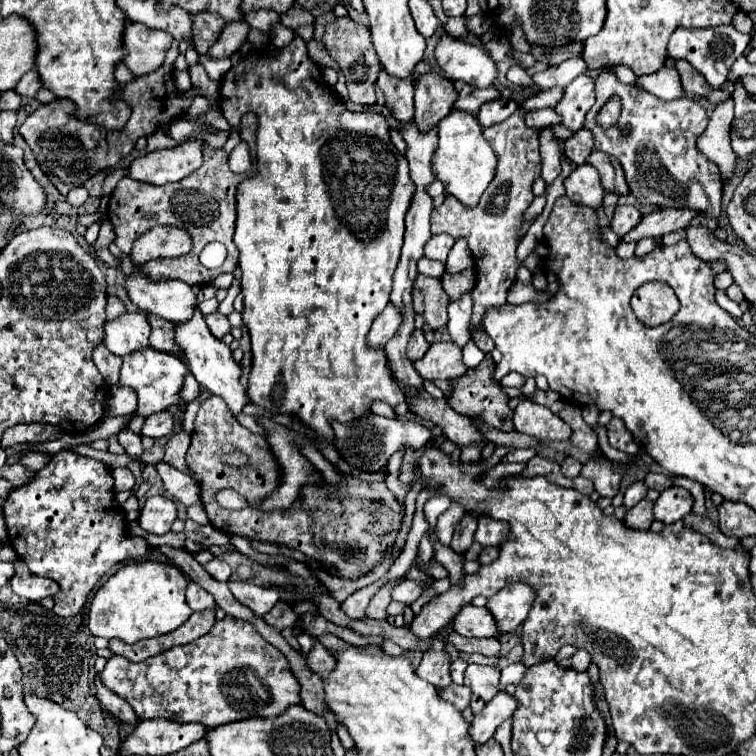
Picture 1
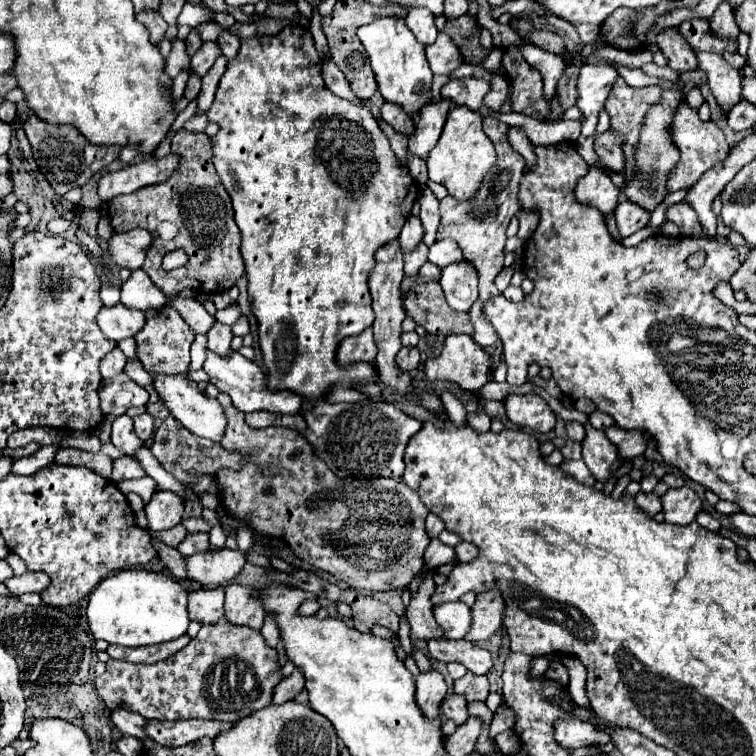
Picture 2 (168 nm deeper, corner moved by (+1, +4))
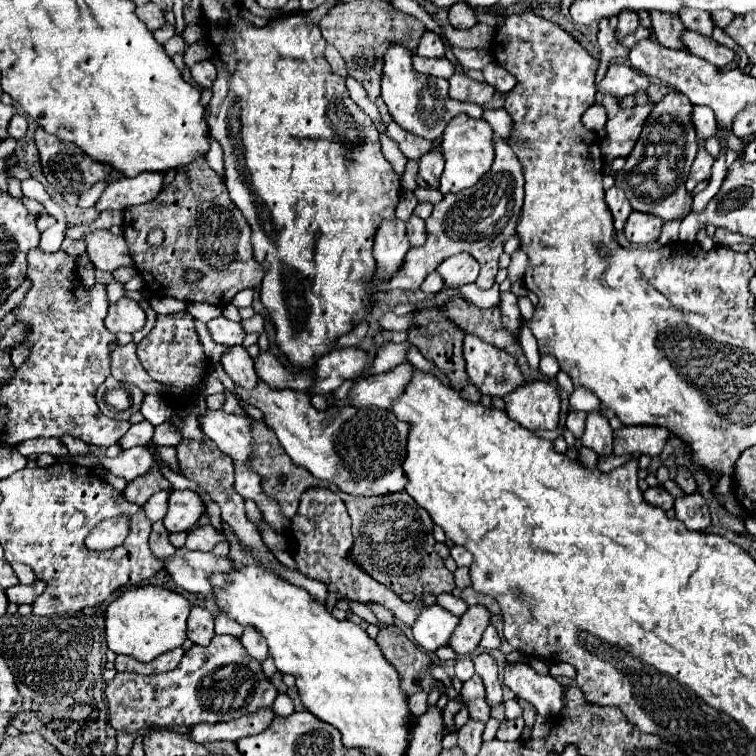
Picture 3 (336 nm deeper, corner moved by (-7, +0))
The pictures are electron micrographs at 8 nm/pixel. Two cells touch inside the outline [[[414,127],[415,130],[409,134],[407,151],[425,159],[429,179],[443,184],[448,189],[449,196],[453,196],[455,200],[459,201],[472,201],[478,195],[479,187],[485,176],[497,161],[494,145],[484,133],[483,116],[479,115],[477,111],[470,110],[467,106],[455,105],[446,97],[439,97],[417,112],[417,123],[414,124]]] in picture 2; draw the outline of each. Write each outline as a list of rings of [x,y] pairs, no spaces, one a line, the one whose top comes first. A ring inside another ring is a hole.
[[[439,97],[417,112],[415,130],[409,134],[407,151],[419,158],[426,159],[430,150],[440,139],[446,117],[455,103],[446,97]]]
[[[454,105],[449,110],[440,139],[425,159],[429,179],[443,184],[449,196],[459,201],[472,201],[478,195],[479,187],[495,161],[497,154],[492,141],[484,133],[483,116],[463,105]]]

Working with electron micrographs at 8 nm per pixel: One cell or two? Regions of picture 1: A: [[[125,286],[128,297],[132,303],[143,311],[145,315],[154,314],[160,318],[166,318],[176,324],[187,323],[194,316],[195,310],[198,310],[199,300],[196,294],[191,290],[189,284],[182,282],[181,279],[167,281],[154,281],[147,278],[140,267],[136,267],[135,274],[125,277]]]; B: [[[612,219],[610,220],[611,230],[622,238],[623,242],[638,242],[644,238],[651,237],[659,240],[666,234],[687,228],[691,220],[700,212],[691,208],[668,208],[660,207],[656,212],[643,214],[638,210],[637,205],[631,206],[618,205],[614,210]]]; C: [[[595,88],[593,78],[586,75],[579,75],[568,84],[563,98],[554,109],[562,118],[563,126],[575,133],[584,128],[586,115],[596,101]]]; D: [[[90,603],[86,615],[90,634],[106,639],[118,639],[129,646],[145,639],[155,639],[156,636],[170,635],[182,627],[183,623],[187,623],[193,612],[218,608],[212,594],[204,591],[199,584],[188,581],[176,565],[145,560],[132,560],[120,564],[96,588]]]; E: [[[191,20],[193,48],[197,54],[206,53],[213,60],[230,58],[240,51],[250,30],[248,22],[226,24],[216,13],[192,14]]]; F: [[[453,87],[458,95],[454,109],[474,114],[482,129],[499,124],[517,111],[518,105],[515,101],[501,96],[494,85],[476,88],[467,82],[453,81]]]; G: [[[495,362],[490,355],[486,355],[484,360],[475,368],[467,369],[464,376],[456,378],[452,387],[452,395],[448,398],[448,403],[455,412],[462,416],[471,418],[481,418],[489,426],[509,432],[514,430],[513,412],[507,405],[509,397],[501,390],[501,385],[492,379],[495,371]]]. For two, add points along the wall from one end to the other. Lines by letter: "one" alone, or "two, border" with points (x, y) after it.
A: one
B: two, border (644, 214), (634, 227), (622, 239)
C: one
D: two, border (188, 581), (184, 598), (186, 604), (193, 611)
E: two, border (226, 24), (207, 49), (207, 52)
F: two, border (501, 96), (485, 102), (475, 116)
G: one

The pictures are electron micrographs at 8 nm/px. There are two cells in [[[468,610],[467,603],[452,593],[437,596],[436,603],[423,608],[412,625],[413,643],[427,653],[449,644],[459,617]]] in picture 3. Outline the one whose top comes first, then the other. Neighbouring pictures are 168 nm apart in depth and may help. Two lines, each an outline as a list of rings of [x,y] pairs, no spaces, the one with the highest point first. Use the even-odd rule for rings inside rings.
[[[443,593],[437,596],[436,605],[448,610],[450,614],[461,617],[468,610],[467,603],[452,593]]]
[[[435,603],[423,608],[411,628],[413,643],[427,653],[438,651],[438,648],[449,644],[458,622],[458,616],[450,614]]]

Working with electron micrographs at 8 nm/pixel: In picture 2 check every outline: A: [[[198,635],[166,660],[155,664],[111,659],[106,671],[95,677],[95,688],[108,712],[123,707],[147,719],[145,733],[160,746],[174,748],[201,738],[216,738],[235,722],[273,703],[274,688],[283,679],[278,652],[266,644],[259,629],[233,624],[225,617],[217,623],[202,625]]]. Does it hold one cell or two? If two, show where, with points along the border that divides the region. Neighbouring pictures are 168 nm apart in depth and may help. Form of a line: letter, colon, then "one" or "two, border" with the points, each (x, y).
A: two, border (147, 719), (207, 718), (225, 720), (232, 723)

